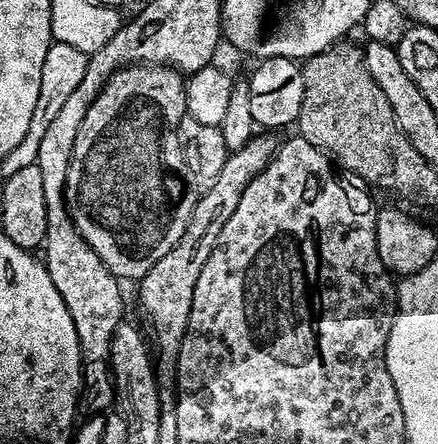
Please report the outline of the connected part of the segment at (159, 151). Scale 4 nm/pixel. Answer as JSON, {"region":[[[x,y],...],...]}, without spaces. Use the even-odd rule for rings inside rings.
{"region":[[[159,63],[122,67],[108,78],[98,97],[94,97],[94,105],[86,109],[86,117],[82,117],[82,125],[78,125],[78,137],[74,137],[64,204],[86,245],[102,257],[106,269],[121,281],[143,279],[158,260],[174,249],[198,198],[180,144],[180,122],[188,114],[185,82],[185,76],[177,68]]]}

